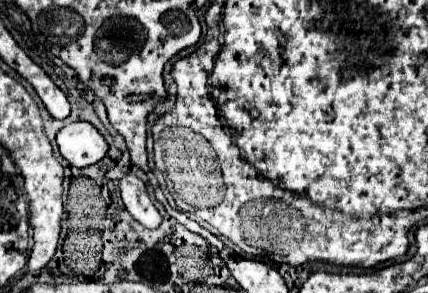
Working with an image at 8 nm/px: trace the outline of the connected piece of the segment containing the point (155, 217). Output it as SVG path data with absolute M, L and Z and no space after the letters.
M127 174L127 176L123 176L119 188L121 188L123 204L129 210L129 214L137 222L141 222L145 228L149 228L149 230L159 228L159 224L163 222L163 218L157 212L157 208L153 206L153 202L149 200L149 194L147 194L145 184L137 176Z

